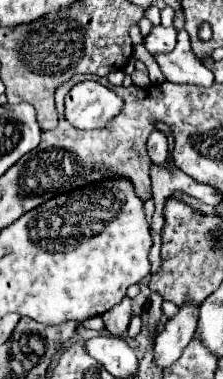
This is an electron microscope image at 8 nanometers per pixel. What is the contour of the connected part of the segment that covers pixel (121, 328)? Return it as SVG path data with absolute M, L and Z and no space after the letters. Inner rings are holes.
M123 299L119 305L115 305L111 311L103 313L103 321L105 321L105 329L113 335L113 337L123 337L127 333L129 327L129 313L131 313L131 299Z

